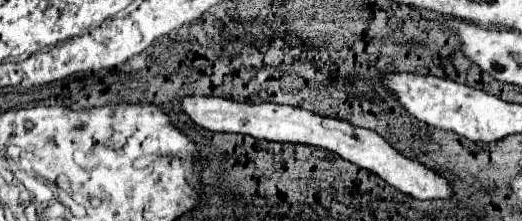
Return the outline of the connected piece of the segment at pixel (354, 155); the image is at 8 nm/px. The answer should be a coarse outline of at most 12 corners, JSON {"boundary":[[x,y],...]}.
{"boundary":[[184,96],[204,130],[312,144],[420,200],[452,184],[374,130],[280,104]]}

